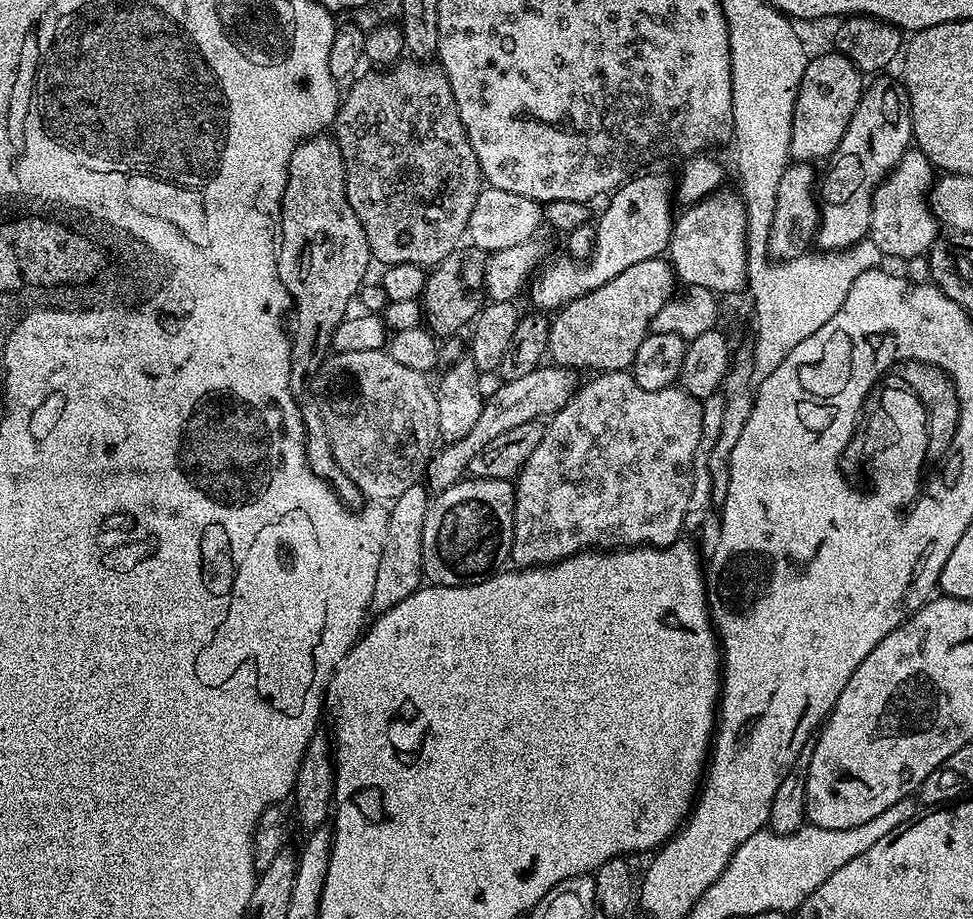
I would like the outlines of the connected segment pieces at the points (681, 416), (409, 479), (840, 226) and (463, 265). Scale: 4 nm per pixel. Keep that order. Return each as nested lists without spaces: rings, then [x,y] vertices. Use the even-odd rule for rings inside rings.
[[[631,371],[600,372],[593,380],[588,380],[579,385],[576,393],[547,421],[544,437],[534,454],[522,465],[514,480],[516,490],[516,505],[514,506],[514,538],[512,539],[512,554],[510,557],[513,565],[522,568],[534,568],[545,564],[554,564],[557,560],[564,560],[575,552],[585,550],[615,550],[618,548],[639,548],[651,546],[653,548],[668,548],[676,540],[681,539],[686,528],[688,503],[692,493],[692,464],[696,461],[701,451],[700,440],[705,439],[704,407],[695,396],[685,392],[679,386],[663,388],[662,390],[642,390],[632,376]]]
[[[378,349],[329,355],[319,368],[318,376],[324,383],[324,393],[319,393],[318,399],[326,430],[330,430],[334,458],[338,458],[350,482],[358,486],[361,497],[372,502],[391,502],[398,494],[410,490],[410,486],[421,483],[428,462],[437,451],[436,440],[441,439],[438,402],[429,377],[418,370],[410,370],[403,359],[396,357],[395,360],[388,350]]]
[[[877,75],[873,79],[876,81],[865,87],[850,118],[850,126],[846,126],[846,134],[842,134],[827,161],[828,173],[822,176],[818,188],[820,227],[816,229],[814,240],[821,249],[829,252],[849,248],[868,236],[876,187],[886,179],[913,143],[912,107],[908,91],[897,77],[895,80],[888,75]]]
[[[460,246],[428,272],[428,281],[424,283],[422,312],[426,317],[426,327],[433,336],[437,338],[455,336],[461,331],[459,328],[464,323],[474,321],[479,315],[486,300],[485,259],[486,253],[480,248]]]

